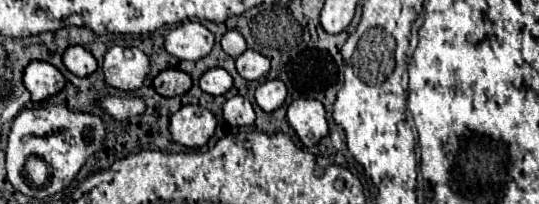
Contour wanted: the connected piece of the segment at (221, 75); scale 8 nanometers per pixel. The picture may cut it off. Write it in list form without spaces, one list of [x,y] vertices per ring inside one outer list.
[[[222,67],[208,69],[200,79],[200,89],[210,95],[224,95],[230,87],[232,87],[232,75]]]

